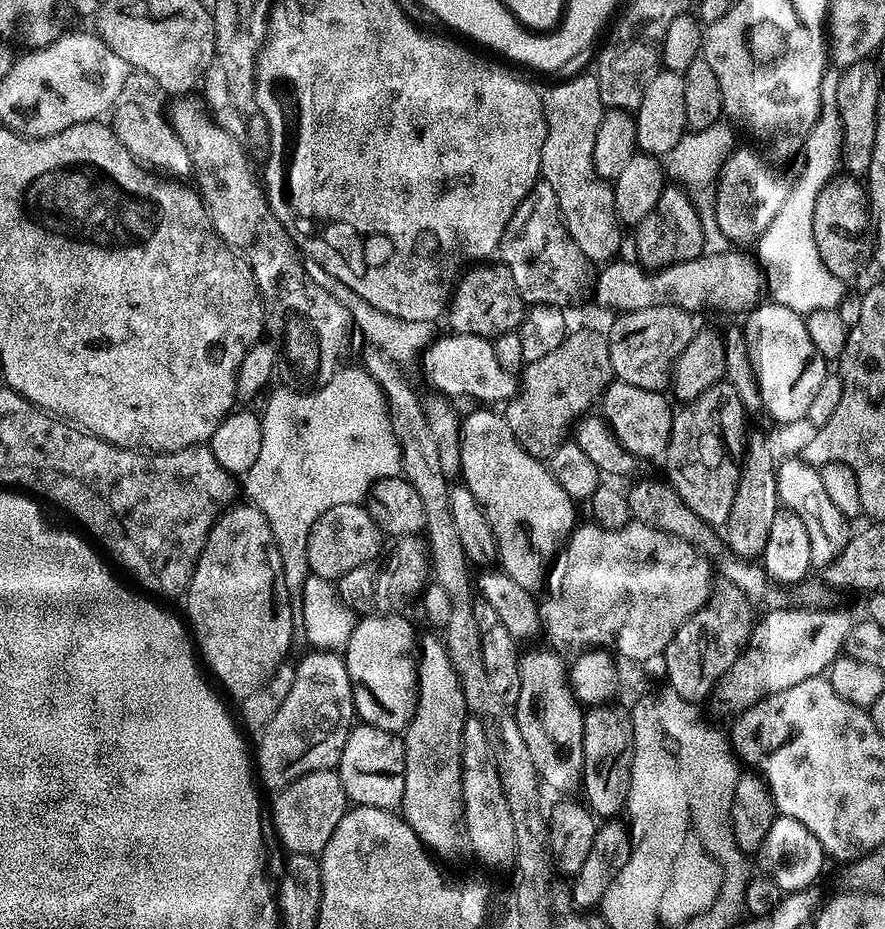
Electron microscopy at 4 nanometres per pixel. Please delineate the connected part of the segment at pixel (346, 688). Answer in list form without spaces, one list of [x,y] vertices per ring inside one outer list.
[[[312,650],[296,664],[294,687],[282,702],[278,714],[259,733],[260,749],[255,749],[254,764],[258,769],[259,779],[273,790],[289,787],[296,780],[314,771],[335,769],[342,758],[346,738],[354,727],[354,709],[352,706],[352,683],[345,657],[336,650]]]

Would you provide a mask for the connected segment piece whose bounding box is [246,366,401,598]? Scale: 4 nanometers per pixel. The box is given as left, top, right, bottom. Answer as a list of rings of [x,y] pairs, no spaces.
[[[345,366],[337,372],[330,382],[315,390],[297,390],[295,387],[292,388],[278,389],[269,398],[264,412],[262,411],[260,416],[260,421],[262,422],[262,451],[258,454],[258,462],[254,462],[252,469],[246,473],[246,480],[252,483],[252,492],[256,498],[256,500],[254,499],[255,507],[263,512],[268,520],[268,525],[272,528],[274,542],[278,546],[280,557],[282,558],[288,595],[293,598],[300,598],[304,595],[304,583],[307,582],[310,575],[308,559],[306,558],[306,542],[310,542],[310,530],[314,526],[314,522],[318,522],[318,518],[322,518],[322,514],[326,514],[326,510],[334,510],[334,506],[346,506],[347,504],[358,504],[367,501],[372,488],[379,480],[401,475],[400,443],[394,434],[394,426],[388,413],[388,400],[385,398],[383,390],[378,386],[378,382],[374,380],[369,372],[365,372],[363,367],[356,366],[356,368],[351,368],[351,366]]]

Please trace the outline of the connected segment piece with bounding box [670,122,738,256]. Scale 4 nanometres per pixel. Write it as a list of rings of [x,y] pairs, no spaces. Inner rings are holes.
[[[721,122],[697,132],[685,131],[678,146],[674,146],[670,154],[670,160],[676,163],[677,178],[685,180],[685,182],[680,182],[690,189],[696,201],[696,207],[700,209],[700,221],[704,230],[704,252],[709,256],[722,254],[730,248],[730,241],[726,238],[726,234],[718,230],[718,218],[713,204],[714,196],[709,190],[715,189],[716,181],[720,179],[722,166],[727,162],[729,154],[737,147],[738,141],[736,141],[735,134],[737,135],[733,125],[728,122]],[[707,188],[708,192],[704,192]]]

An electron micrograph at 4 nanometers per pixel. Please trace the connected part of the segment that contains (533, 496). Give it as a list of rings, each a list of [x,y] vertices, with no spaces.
[[[488,406],[477,409],[464,416],[460,426],[463,487],[474,494],[494,530],[502,570],[514,578],[514,582],[539,590],[552,559],[555,556],[557,559],[572,529],[577,527],[577,505],[570,494],[558,486],[551,467],[522,450],[503,414]]]

